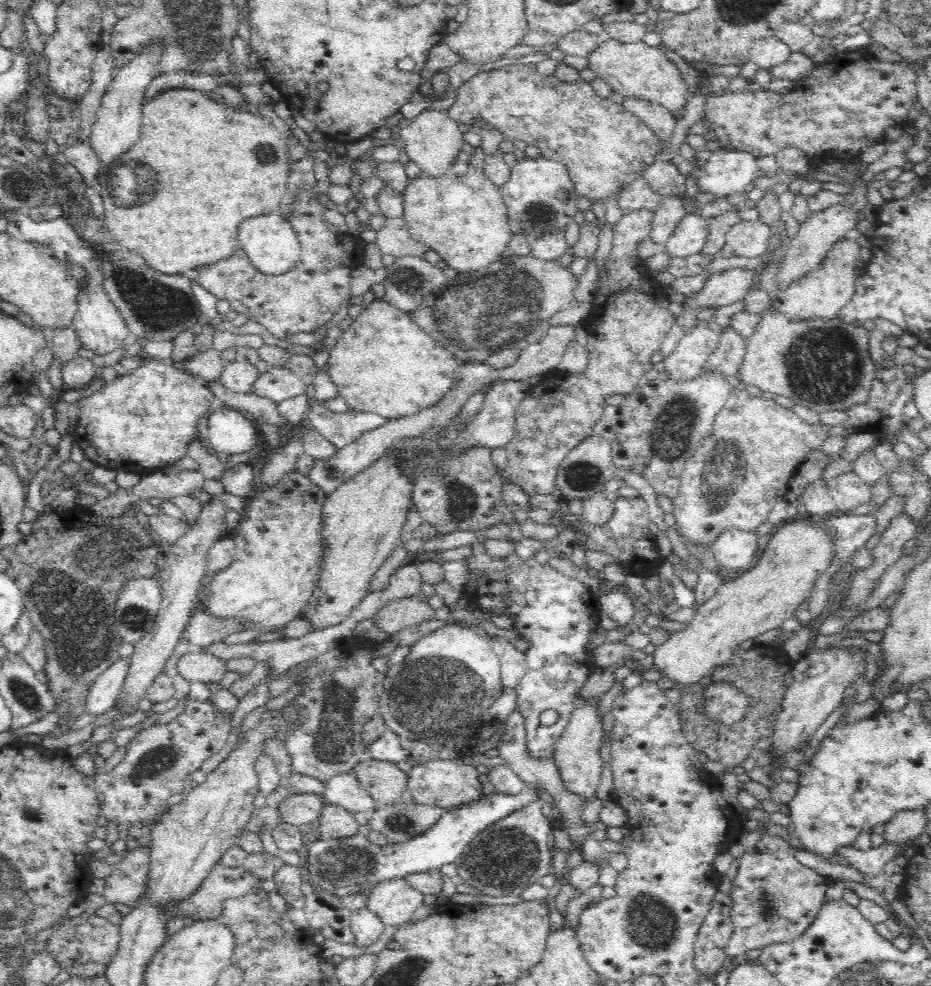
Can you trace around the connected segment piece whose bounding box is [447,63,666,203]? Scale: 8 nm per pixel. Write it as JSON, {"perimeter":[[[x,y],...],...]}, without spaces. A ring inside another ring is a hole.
{"perimeter":[[[514,63],[493,70],[490,67],[481,68],[478,74],[457,88],[456,99],[447,110],[450,118],[456,122],[488,123],[506,139],[523,140],[528,145],[538,147],[542,157],[566,164],[576,193],[592,203],[594,200],[619,199],[624,188],[642,177],[656,162],[656,156],[666,148],[639,116],[626,110],[624,105],[616,104],[611,97],[598,96],[590,82],[580,78],[567,83],[555,76],[542,76],[532,63]]]}

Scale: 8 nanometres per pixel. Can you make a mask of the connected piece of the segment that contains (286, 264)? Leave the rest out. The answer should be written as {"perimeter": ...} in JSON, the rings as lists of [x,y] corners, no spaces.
{"perimeter":[[[279,211],[260,216],[256,220],[244,220],[244,224],[240,224],[238,243],[245,256],[248,256],[252,267],[261,275],[284,275],[291,271],[301,258],[301,245],[297,234]]]}

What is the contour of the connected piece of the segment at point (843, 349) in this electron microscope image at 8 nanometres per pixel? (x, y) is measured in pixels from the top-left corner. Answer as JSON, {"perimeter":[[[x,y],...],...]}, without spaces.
{"perimeter":[[[771,309],[762,315],[754,334],[746,339],[747,348],[738,380],[762,391],[792,398],[795,404],[802,404],[817,413],[828,410],[847,411],[868,400],[877,373],[877,365],[868,351],[869,326],[861,329],[858,325],[846,324],[839,316],[790,320],[783,312]]]}

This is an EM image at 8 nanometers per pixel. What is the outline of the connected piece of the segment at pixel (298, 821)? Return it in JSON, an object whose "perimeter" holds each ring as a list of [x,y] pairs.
{"perimeter":[[[291,794],[284,800],[280,815],[282,815],[283,822],[298,827],[319,818],[324,808],[326,808],[324,807],[324,795]]]}

